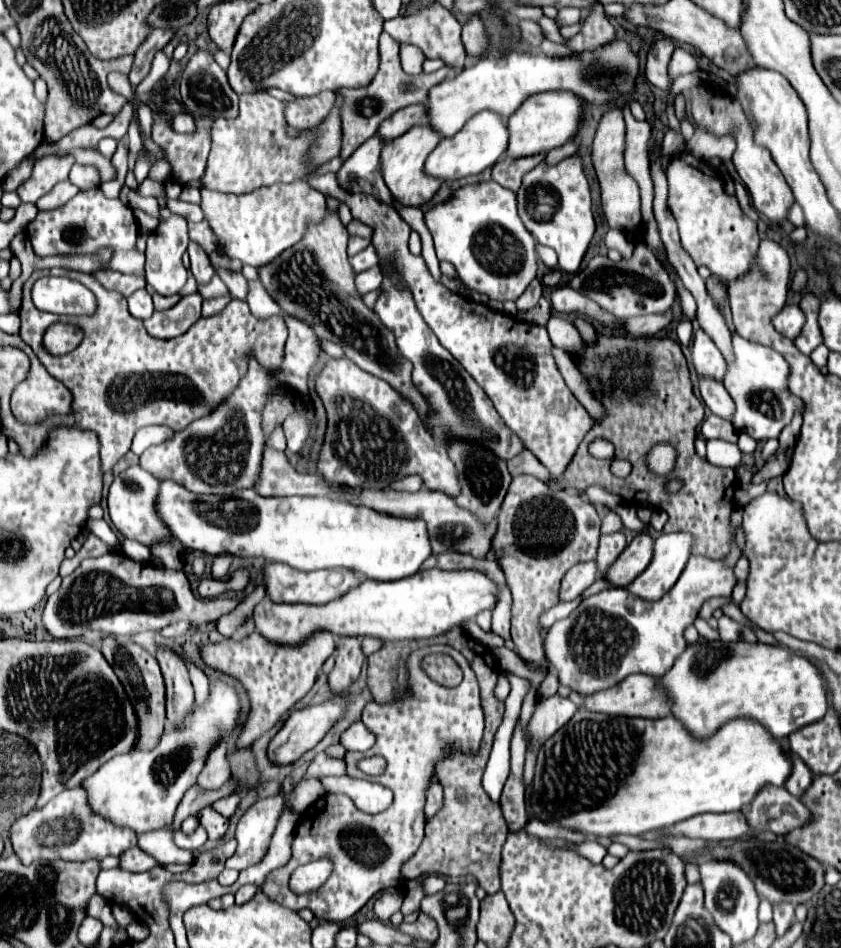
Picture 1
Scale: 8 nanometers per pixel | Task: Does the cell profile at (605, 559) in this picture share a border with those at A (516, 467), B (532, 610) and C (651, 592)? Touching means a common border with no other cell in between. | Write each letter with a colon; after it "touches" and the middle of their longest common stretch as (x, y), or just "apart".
A: apart
B: touches (597, 548)
C: apart

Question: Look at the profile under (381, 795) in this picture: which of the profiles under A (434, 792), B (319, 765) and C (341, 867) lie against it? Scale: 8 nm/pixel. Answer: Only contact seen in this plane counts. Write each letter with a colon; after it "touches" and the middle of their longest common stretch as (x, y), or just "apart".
A: apart
B: touches (331, 775)
C: touches (369, 781)

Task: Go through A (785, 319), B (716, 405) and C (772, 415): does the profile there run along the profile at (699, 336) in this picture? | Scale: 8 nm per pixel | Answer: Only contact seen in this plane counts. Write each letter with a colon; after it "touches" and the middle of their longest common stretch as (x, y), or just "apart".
A: apart
B: touches (711, 377)
C: touches (724, 370)

